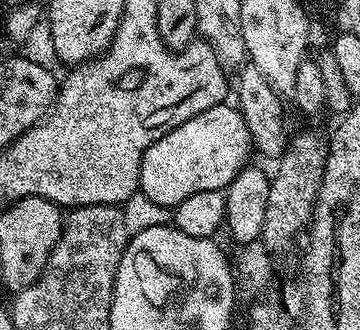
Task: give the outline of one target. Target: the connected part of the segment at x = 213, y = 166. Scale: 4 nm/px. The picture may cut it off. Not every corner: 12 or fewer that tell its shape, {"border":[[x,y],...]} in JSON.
{"border":[[228,102],[141,158],[139,191],[178,207],[224,191],[254,154]]}

